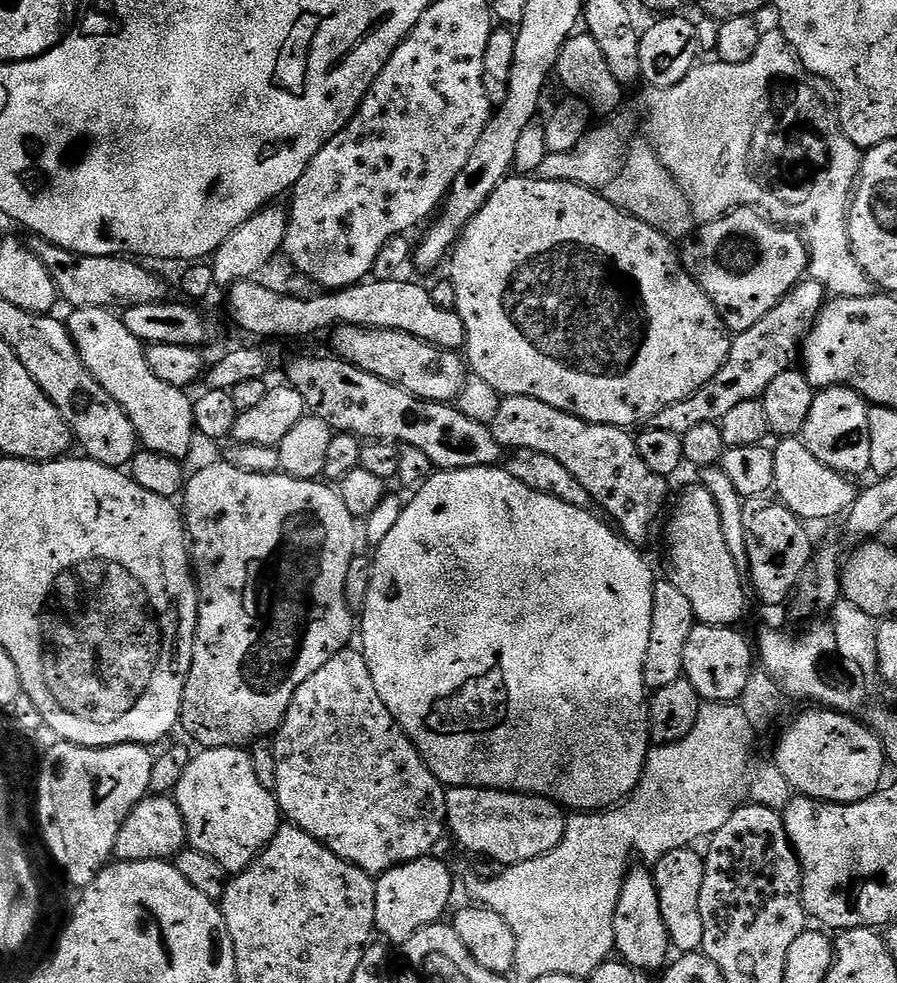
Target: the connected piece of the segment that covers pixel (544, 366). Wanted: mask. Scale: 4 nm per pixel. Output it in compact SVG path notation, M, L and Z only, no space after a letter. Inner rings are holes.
M536 174L509 175L497 186L494 194L490 194L486 206L474 214L450 253L450 279L454 282L454 294L458 294L455 310L466 326L466 364L471 375L482 378L482 382L499 392L501 397L538 398L558 410L581 416L592 424L613 424L625 430L647 425L654 414L666 410L666 406L674 406L674 402L690 398L702 390L702 386L706 386L718 370L722 370L732 349L733 337L724 325L722 313L716 309L714 302L710 302L696 279L684 269L681 253L677 245L675 248L672 244L675 243L663 232L642 222L637 216L630 216L614 207L605 196L593 192L584 184L542 180Z

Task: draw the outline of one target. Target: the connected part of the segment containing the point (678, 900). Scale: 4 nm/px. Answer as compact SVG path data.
M692 846L670 850L670 854L654 864L658 902L662 910L662 922L668 931L668 943L680 954L702 949L702 909L698 907L698 898L702 894L704 857L696 850Z

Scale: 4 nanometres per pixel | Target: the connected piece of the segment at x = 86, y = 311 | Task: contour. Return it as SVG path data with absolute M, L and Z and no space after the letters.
M77 308L71 313L72 317L67 317L68 332L78 346L90 374L94 374L96 381L111 394L114 402L122 406L122 410L136 427L139 443L147 451L184 458L192 448L192 439L197 439L198 436L192 413L193 397L188 397L189 393L183 388L175 388L170 386L170 382L162 382L162 378L158 378L158 374L150 370L150 362L146 362L145 345L134 334L130 334L123 319L114 313L112 308Z

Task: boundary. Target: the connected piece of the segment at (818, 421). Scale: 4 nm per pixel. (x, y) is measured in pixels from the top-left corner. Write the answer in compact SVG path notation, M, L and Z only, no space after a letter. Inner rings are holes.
M821 388L810 406L810 415L802 433L804 445L826 466L843 476L857 478L870 469L870 405L853 388Z

